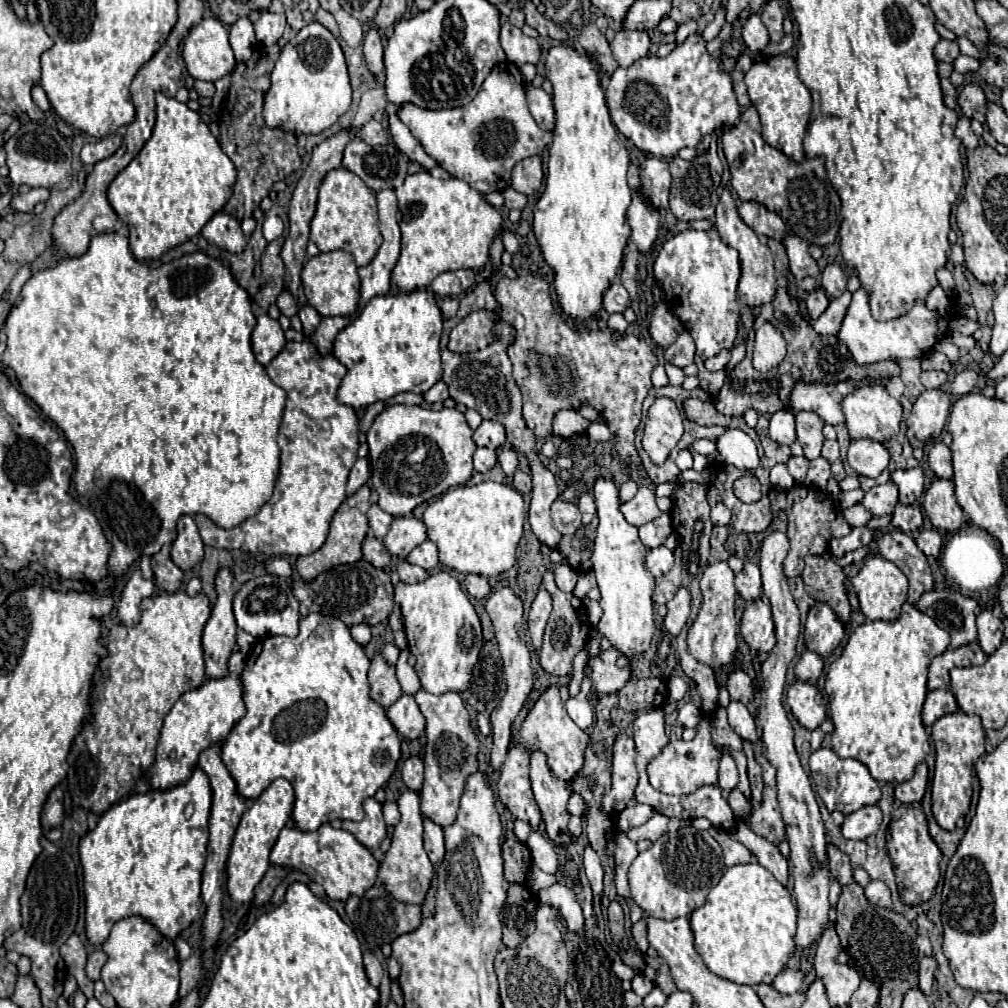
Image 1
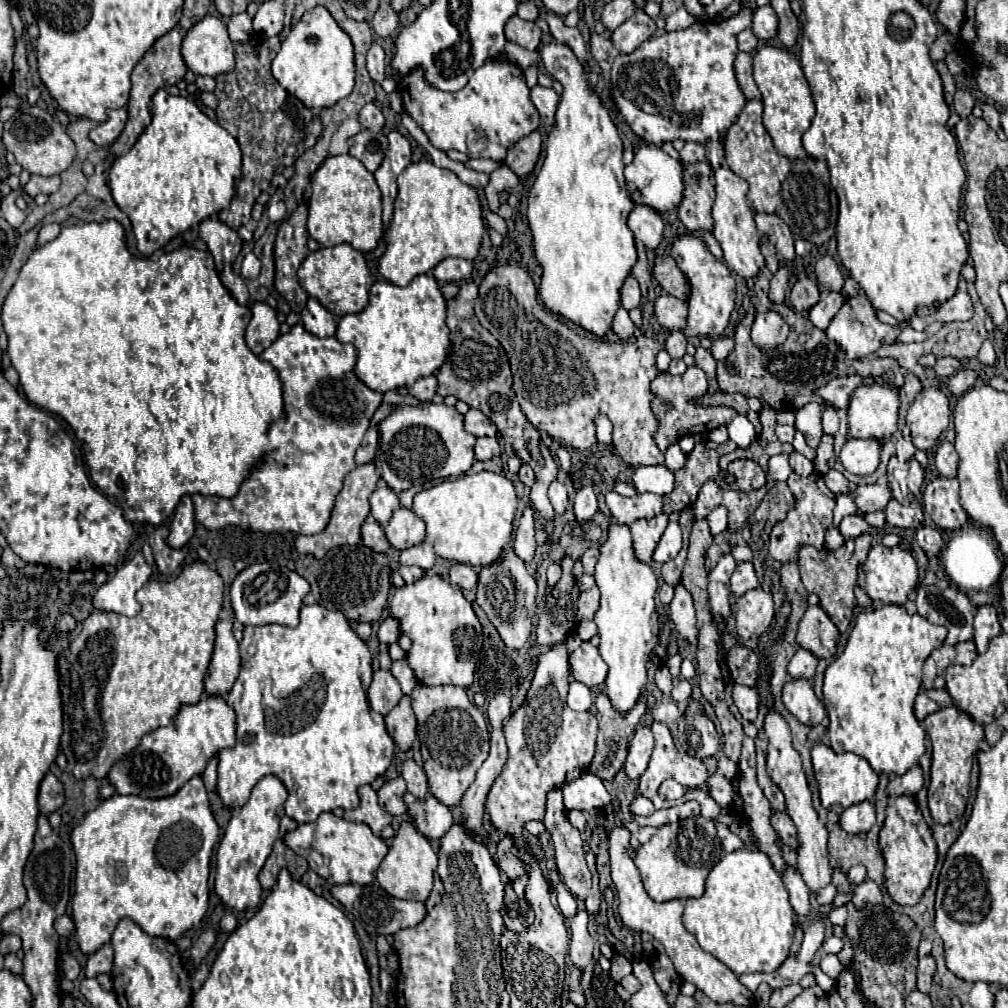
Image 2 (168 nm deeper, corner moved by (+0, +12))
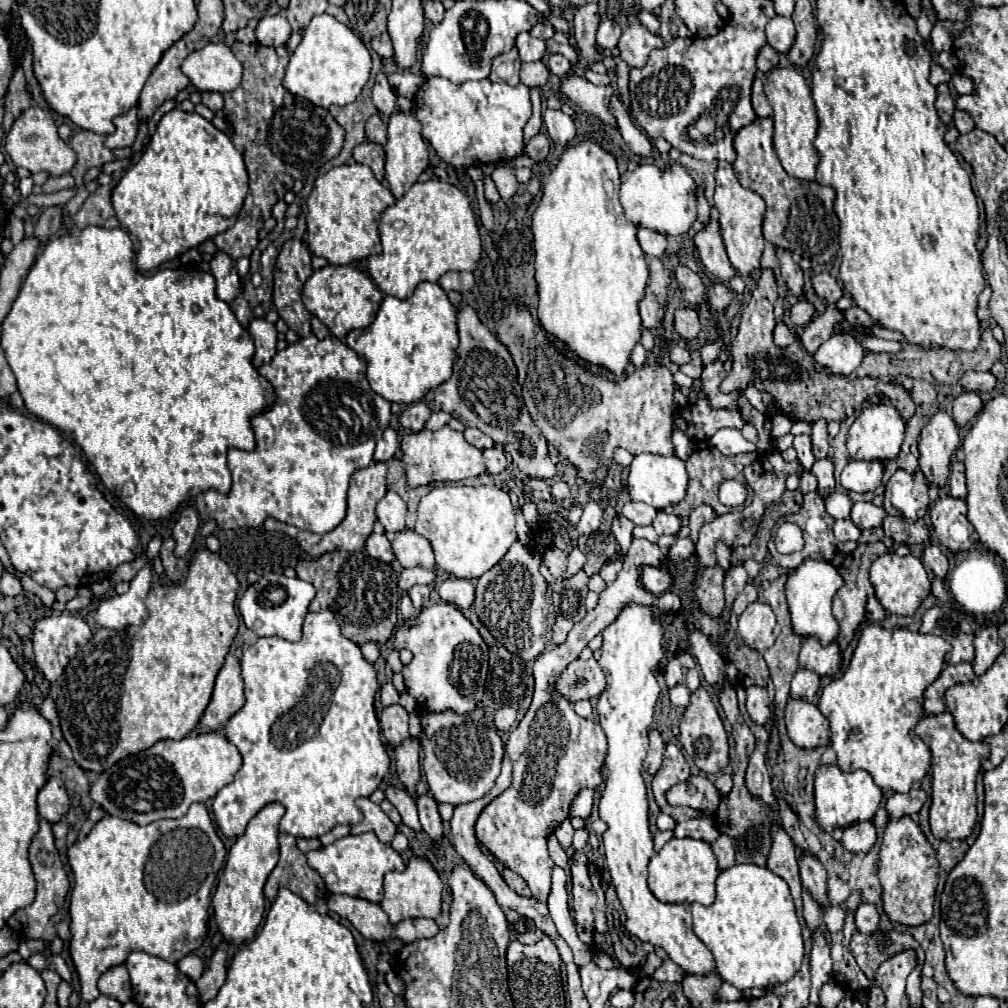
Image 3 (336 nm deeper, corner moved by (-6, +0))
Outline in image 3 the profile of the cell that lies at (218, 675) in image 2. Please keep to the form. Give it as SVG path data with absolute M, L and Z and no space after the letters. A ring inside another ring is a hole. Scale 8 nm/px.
M227 653L225 665L221 667L211 703L207 705L201 723L197 727L197 733L207 731L223 731L223 725L229 721L231 715L235 715L245 703L243 697L243 677L241 677L241 663L233 653Z

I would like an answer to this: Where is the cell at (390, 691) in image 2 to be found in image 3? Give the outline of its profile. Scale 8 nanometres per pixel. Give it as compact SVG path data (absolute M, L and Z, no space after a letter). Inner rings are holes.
M399 703L383 707L383 711L379 715L379 723L381 723L381 731L389 743L399 745L399 741L403 741L403 737L409 737L407 717L409 717L409 713Z

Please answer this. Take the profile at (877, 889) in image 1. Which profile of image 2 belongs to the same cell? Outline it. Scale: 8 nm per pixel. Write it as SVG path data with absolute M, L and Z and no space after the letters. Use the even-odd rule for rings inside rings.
M869 879L855 887L853 899L851 899L853 907L857 907L857 909L865 909L865 907L871 907L871 905L879 905L881 901L883 901L883 893L881 893L879 885L875 885Z

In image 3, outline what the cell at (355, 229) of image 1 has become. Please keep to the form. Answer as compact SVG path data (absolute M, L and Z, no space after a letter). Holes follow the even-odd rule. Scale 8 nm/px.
M339 165L317 177L307 199L307 245L313 255L325 257L331 265L347 265L381 253L381 213L395 203L391 191L379 183L367 165Z

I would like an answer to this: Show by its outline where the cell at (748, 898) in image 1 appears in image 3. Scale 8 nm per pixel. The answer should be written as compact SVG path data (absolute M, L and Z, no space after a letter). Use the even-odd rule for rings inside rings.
M733 865L723 869L717 877L717 897L709 907L701 907L699 903L691 905L693 913L693 931L713 953L717 963L717 973L723 981L729 981L737 989L753 989L753 987L773 987L783 981L789 981L801 967L803 959L803 939L801 927L795 915L795 907L791 901L791 893L787 883L759 865Z

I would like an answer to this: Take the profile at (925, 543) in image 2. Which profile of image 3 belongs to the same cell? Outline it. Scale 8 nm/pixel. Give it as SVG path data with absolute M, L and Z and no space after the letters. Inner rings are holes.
M929 545L923 551L923 563L929 571L933 571L935 577L945 577L947 575L947 557L937 545Z

